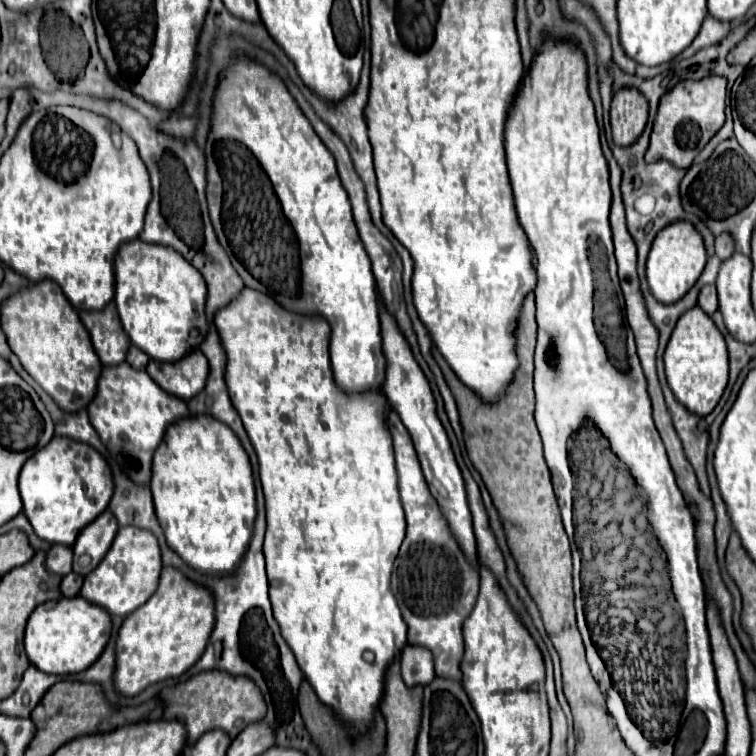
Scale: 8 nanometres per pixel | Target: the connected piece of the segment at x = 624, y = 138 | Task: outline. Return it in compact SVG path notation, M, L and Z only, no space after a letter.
M621 88L613 94L611 102L611 128L619 146L631 144L647 124L649 104L637 88Z

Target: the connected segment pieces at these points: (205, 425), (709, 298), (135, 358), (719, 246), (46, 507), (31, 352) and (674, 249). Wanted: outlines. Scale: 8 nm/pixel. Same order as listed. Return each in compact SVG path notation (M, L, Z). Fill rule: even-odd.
M189 416L189 420L181 420L181 424L173 424L169 432L165 432L165 440L161 448L157 448L153 456L153 478L151 492L157 518L165 530L167 544L193 568L205 574L231 574L253 534L255 520L255 486L251 462L241 448L237 436L233 436L231 428L213 420L213 416Z
M713 284L703 286L699 292L699 302L697 302L709 316L717 310L717 290Z
M131 346L129 352L127 352L127 362L137 370L145 370L145 366L149 362L149 356L145 356L141 350L137 350L137 346Z
M723 232L721 236L717 236L717 240L715 240L715 250L717 250L717 256L719 256L721 260L729 258L729 256L735 252L733 236L729 236L729 232Z
M53 436L45 448L37 450L25 462L19 476L19 492L23 498L23 512L37 536L51 544L71 546L79 532L109 506L113 474L107 460L93 446L67 436Z
M43 280L29 284L21 288L21 292L9 296L1 306L1 328L23 368L63 410L77 412L91 402L97 390L101 362L93 352L89 332L85 332L79 314L73 310L57 282Z
M675 220L673 224L669 224L669 228L661 230L655 236L649 258L647 258L647 280L649 280L653 296L659 302L663 302L663 304L677 302L697 282L697 278L701 276L705 262L707 262L707 252L705 252L703 244L705 242L703 242L701 234L687 220Z

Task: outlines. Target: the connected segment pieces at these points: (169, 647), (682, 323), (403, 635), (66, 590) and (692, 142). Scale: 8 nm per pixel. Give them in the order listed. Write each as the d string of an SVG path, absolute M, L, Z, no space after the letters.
M165 566L157 592L137 610L133 610L117 636L115 688L125 696L135 696L153 682L179 676L189 670L205 650L209 632L213 632L215 598L201 584L191 582L177 568Z
M689 308L685 316L677 322L671 340L665 348L665 374L669 386L677 400L695 412L697 416L707 416L723 396L723 390L729 380L729 356L727 344L715 322L701 312L701 308Z
M243 288L237 294L237 300L233 304L227 304L217 312L215 326L221 336L221 346L225 348L227 356L227 370L225 370L225 382L229 388L229 396L233 406L237 408L243 426L251 438L251 444L259 458L259 476L261 486L265 494L265 514L267 514L267 532L265 532L265 560L267 560L267 578L269 578L269 598L273 604L275 620L281 626L281 634L285 642L291 646L305 678L321 698L321 702L329 704L337 716L351 724L351 732L363 734L371 728L373 722L373 708L379 704L383 696L383 676L385 668L399 658L401 648L407 642L407 628L401 618L401 610L397 606L397 600L389 588L389 578L393 570L393 560L399 552L399 546L405 538L405 514L399 502L397 492L397 472L395 472L395 458L393 446L391 446L391 434L387 430L385 422L385 410L387 410L387 398L377 392L369 392L369 396L345 396L333 380L331 360L329 360L329 334L331 328L321 316L305 316L313 320L293 320L301 318L295 312L289 312L281 308L271 296L265 296L263 292L257 292L253 288Z
M69 572L67 576L63 576L63 582L61 582L63 596L67 596L67 598L77 596L79 590L81 590L81 584L83 584L83 576L79 576L75 572Z
M705 76L701 80L679 82L665 96L661 96L645 160L647 162L667 160L677 168L689 168L693 158L725 124L725 108L727 108L727 78Z

